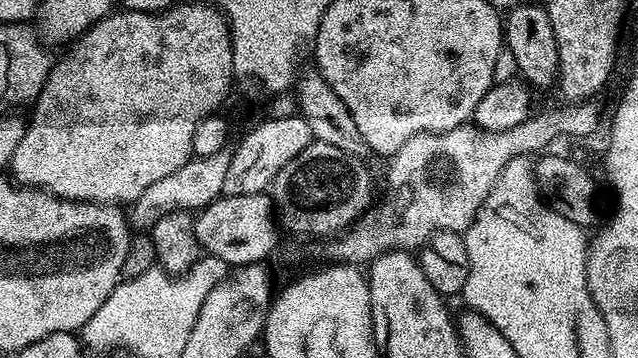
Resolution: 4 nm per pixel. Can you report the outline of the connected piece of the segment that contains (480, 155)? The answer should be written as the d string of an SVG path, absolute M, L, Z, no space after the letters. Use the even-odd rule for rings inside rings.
M583 100L563 105L563 110L535 113L504 132L488 132L467 124L439 134L420 133L405 141L389 159L390 179L385 184L383 198L366 209L341 237L329 243L334 257L331 259L361 267L389 250L421 248L438 231L465 233L509 160L537 155L549 147L546 145L553 138L565 134L570 138L588 137L598 126L596 103ZM396 188L402 188L400 198L396 198Z

